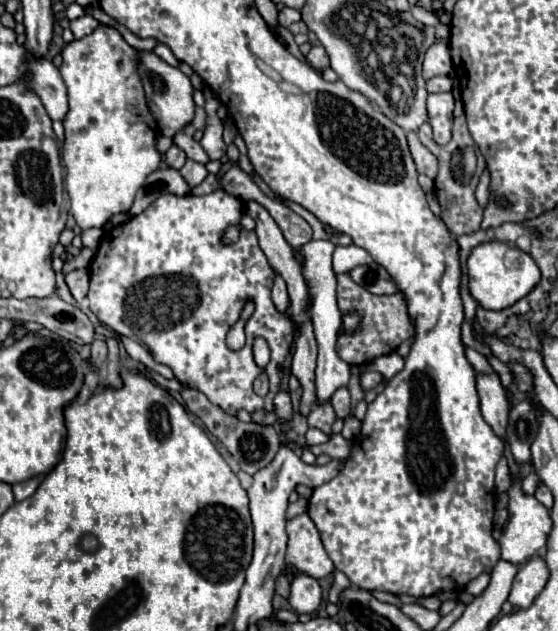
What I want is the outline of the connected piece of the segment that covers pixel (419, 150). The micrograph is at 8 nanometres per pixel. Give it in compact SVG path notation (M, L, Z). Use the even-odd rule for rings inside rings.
M406 132L406 136L408 136L408 146L410 146L410 152L412 152L412 158L416 162L418 172L434 178L436 172L438 172L436 156L418 140L418 134L416 132Z

